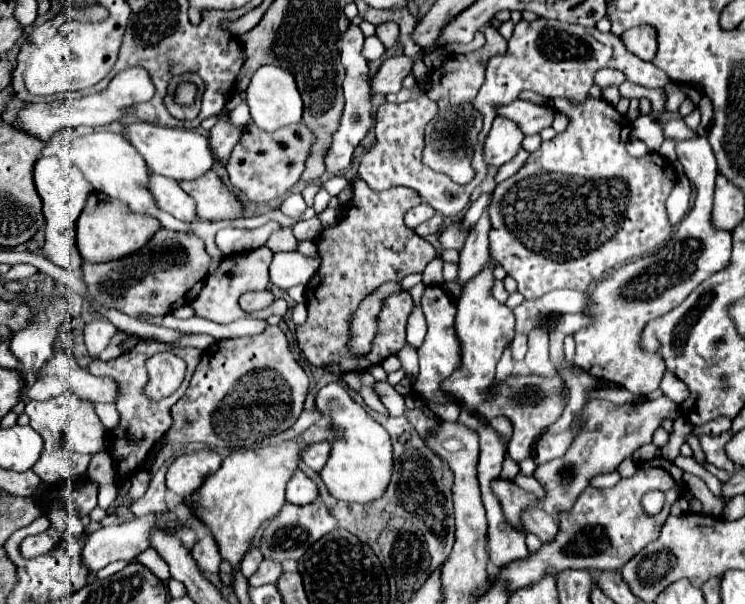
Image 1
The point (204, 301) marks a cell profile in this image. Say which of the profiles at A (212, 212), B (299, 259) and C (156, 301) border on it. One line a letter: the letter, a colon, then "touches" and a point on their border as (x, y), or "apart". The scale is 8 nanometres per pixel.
A: apart
B: touches (269, 267)
C: touches (200, 290)

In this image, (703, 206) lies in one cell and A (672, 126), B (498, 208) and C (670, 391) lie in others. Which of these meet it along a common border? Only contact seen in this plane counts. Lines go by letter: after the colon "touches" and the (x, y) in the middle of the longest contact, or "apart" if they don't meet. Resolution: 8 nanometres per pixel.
A: touches (687, 138)
B: touches (617, 267)
C: touches (661, 378)

